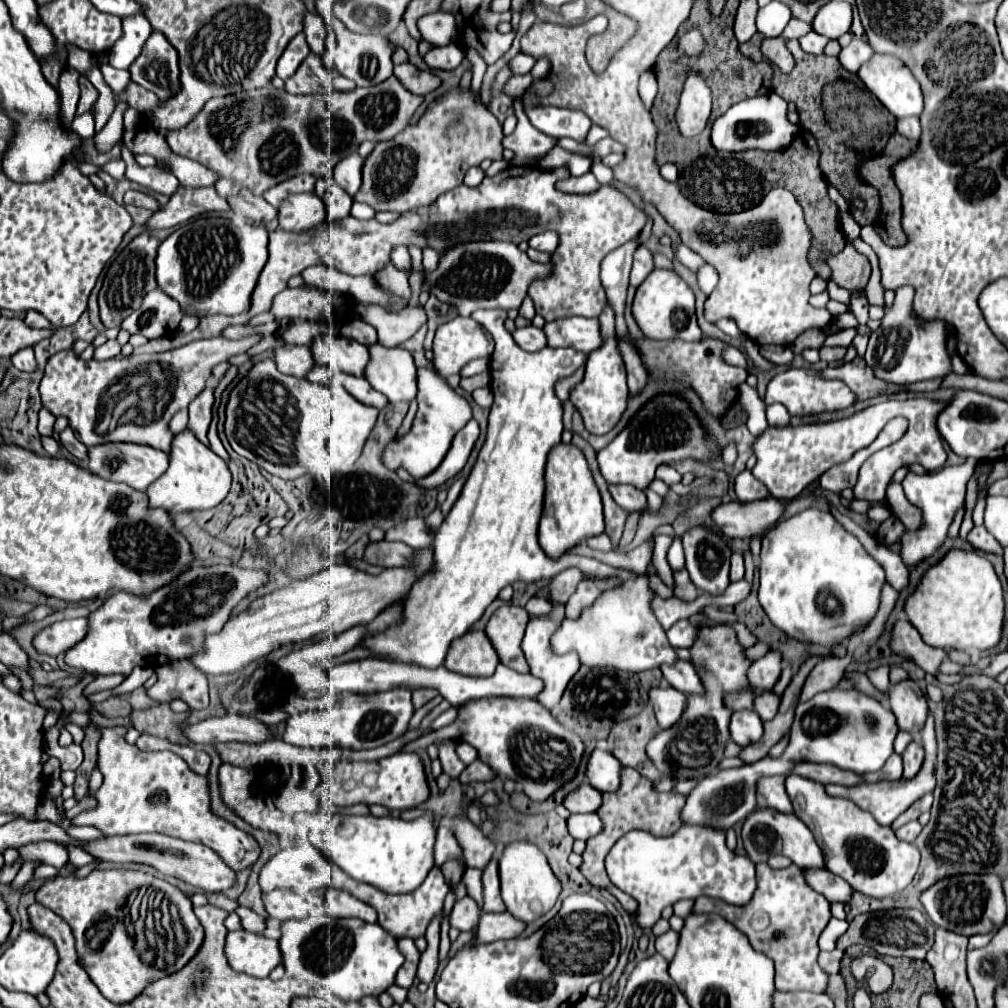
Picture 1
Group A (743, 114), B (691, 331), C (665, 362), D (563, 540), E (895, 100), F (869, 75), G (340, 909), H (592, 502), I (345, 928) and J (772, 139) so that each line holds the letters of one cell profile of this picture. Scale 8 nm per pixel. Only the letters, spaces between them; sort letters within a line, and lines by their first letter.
A J
B
C
D H
E F
G
I

